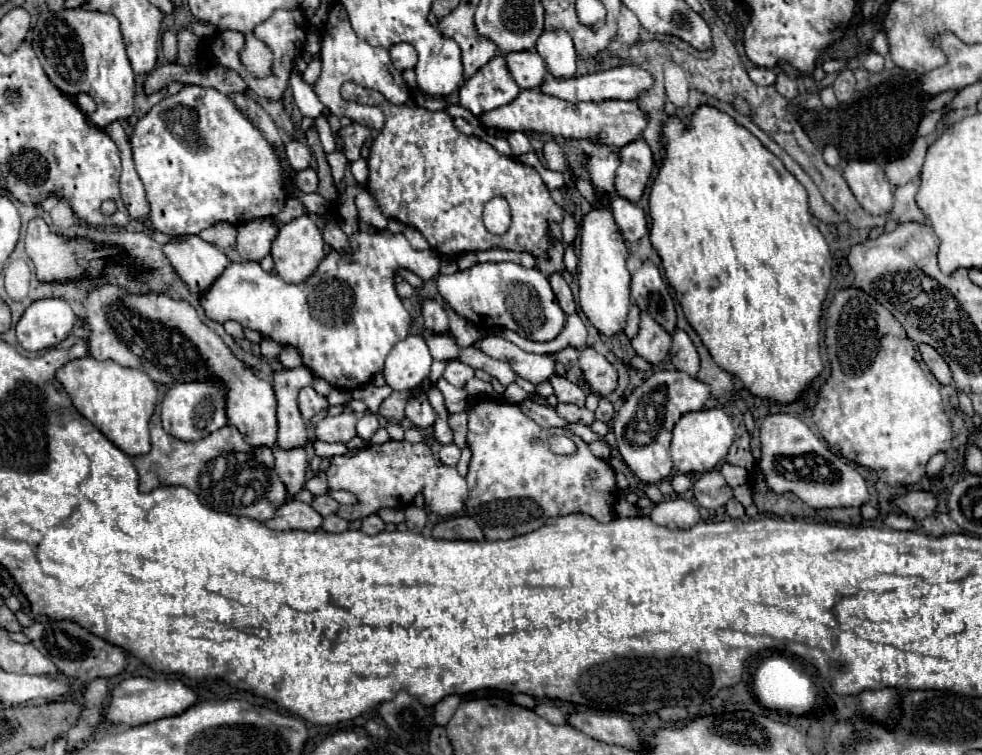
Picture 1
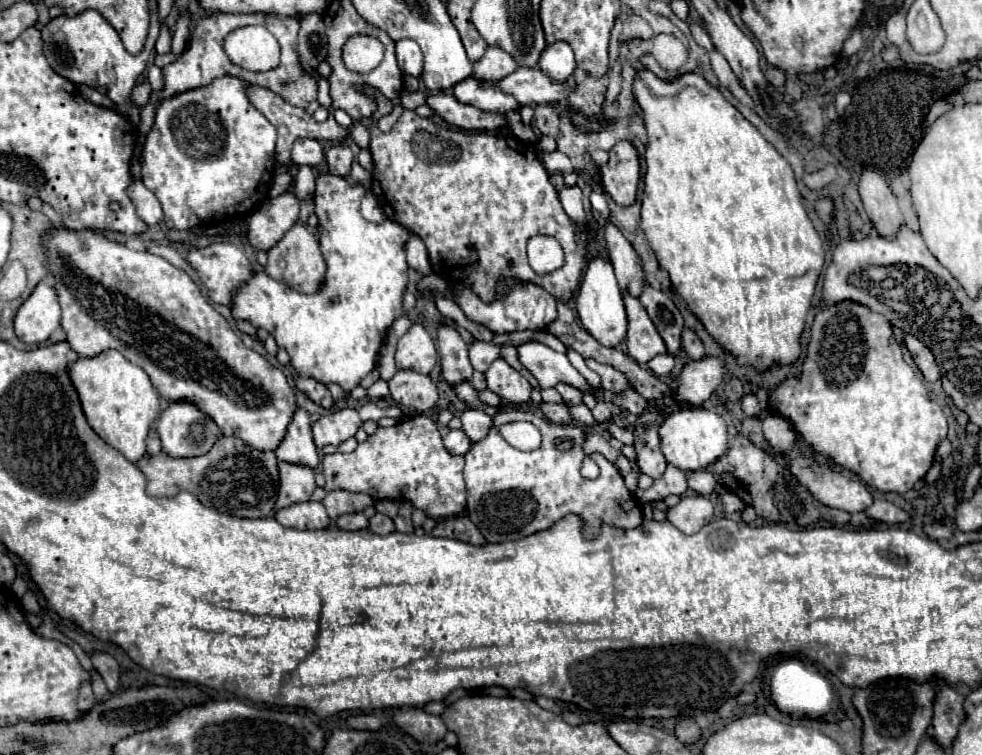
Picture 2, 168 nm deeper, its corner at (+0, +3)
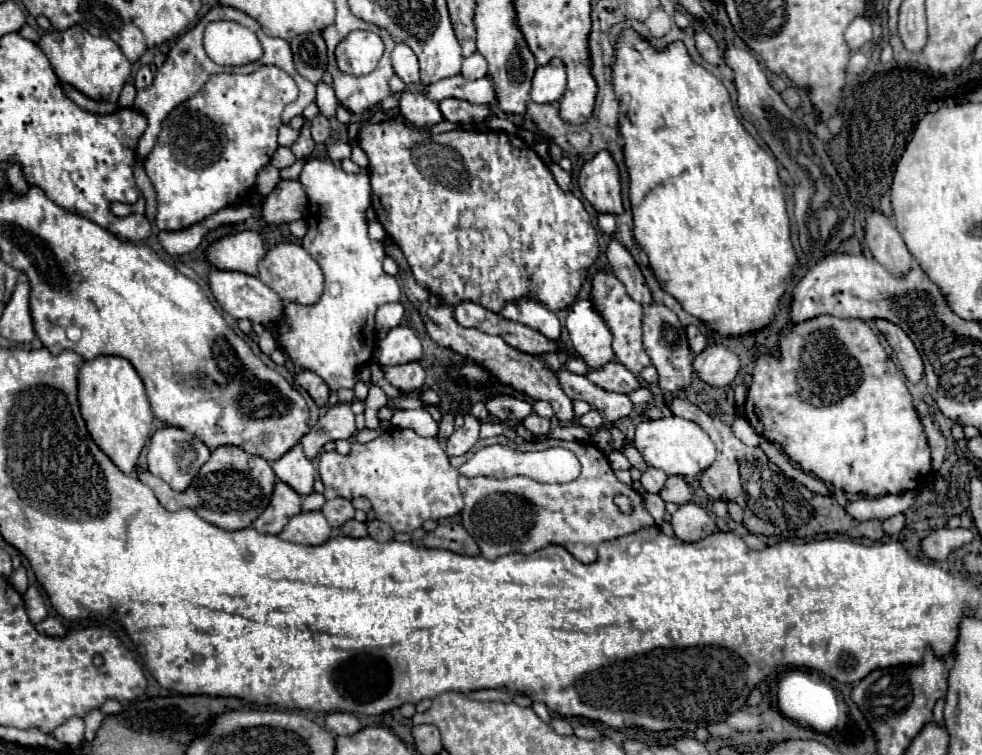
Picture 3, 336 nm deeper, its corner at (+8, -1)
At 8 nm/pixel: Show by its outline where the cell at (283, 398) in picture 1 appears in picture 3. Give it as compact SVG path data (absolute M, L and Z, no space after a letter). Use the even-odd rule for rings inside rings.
M293 445L283 457L275 459L271 463L277 479L291 483L299 495L313 493L313 481L315 481L315 467L313 463L305 457L301 445Z

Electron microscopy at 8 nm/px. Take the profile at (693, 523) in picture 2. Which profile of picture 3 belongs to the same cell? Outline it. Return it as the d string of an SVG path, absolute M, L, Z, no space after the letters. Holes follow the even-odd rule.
M683 503L673 513L671 519L673 531L681 541L699 541L703 535L711 535L717 531L711 517L695 503Z

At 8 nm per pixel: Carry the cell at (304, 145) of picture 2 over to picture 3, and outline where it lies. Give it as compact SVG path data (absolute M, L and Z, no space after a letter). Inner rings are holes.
M305 119L305 125L303 125L303 129L301 129L301 135L299 135L297 141L291 145L291 151L293 151L293 155L295 155L297 159L307 159L307 157L311 157L313 149L315 149L315 143L313 143L311 133L309 133L309 121Z

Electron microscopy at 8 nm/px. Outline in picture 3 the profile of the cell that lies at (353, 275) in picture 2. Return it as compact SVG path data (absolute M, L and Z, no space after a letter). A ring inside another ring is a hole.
M307 159L299 183L309 199L305 217L309 229L301 245L315 259L323 259L325 291L315 305L285 303L283 319L267 327L273 331L279 349L287 353L295 367L317 373L331 391L353 389L361 367L371 361L375 351L377 307L399 301L401 287L397 277L383 271L385 249L381 241L373 241L367 235L365 211L371 205L369 175L351 175L331 161Z

